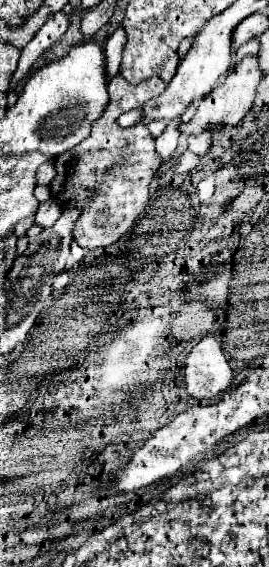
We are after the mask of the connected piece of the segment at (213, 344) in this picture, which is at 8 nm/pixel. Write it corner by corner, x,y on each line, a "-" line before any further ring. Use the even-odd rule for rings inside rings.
201,339
185,357
183,383
193,399
215,399
233,389
235,371
229,367
219,341
-
191,359
197,359
191,365

